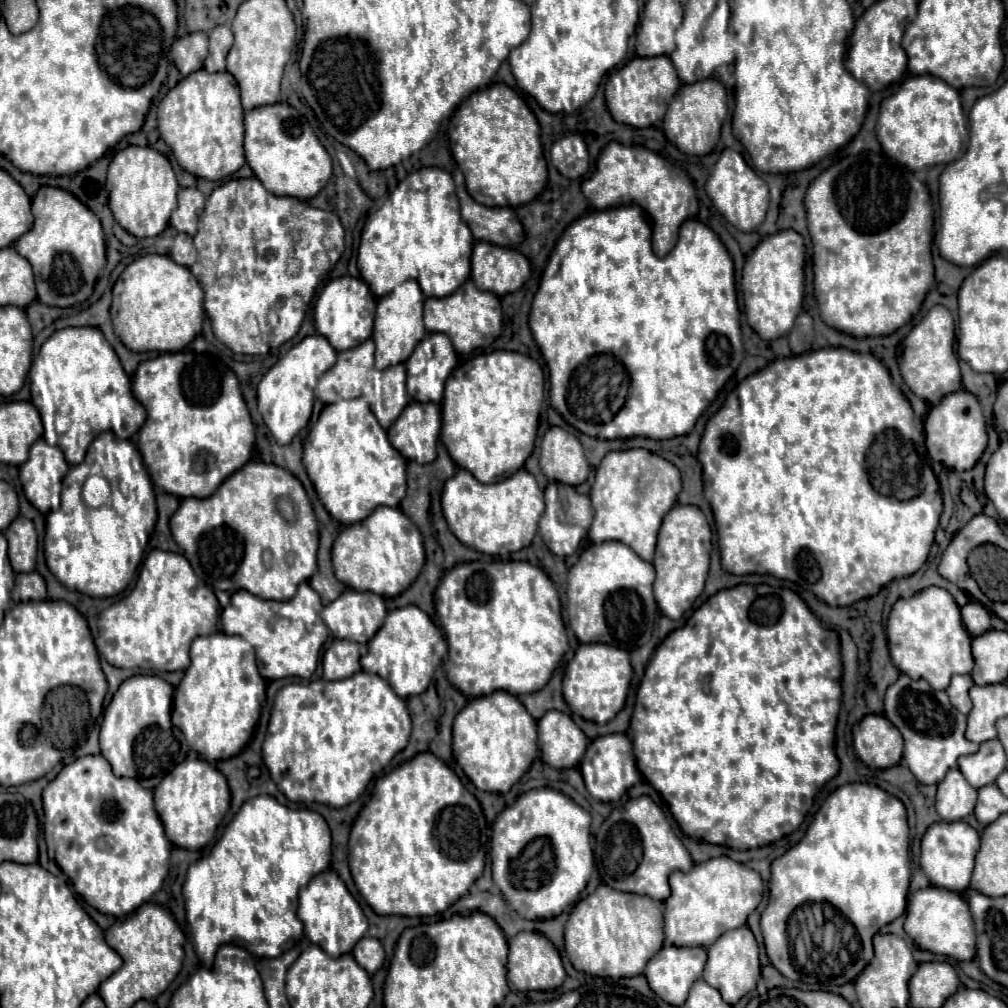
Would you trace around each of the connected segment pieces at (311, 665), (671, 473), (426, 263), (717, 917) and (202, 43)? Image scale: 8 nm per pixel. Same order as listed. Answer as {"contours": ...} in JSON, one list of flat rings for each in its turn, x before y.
{"contours":[[[303,582,299,584,297,596,293,596,293,600,287,602,263,600,259,596,253,596,251,592,237,590,233,594,233,602,229,602,229,606,221,614,221,624,225,634,241,636,249,644,253,644,257,654,257,666,263,678,267,680,287,676,309,678,315,672,319,650,329,636,329,628,325,628,321,612,323,612,321,598,307,582]],[[643,448,609,452,601,460,589,492,595,512,589,528,591,542,601,544,605,540,621,540,623,544,629,544,637,556,651,562,657,544,657,528,661,526,665,512,669,512,669,508,677,502,679,490,679,470,661,456,655,456]],[[419,168,399,182,383,206,367,218,357,266,375,296,389,294,409,278,419,282,425,296,449,296,453,288,459,288,469,278,471,246,473,236,461,220,451,174,441,168]],[[717,856,707,862,695,864,689,872,675,870,669,876,671,896,665,900,665,940,673,946,709,946,717,936,731,928,739,928,747,922,747,916,759,906,763,894,763,880,761,876,747,868,741,862,731,860,729,856]],[[191,32,183,38,177,38,171,46,171,58,183,76,187,76,189,72,201,70,205,56,207,56,205,32]]]}

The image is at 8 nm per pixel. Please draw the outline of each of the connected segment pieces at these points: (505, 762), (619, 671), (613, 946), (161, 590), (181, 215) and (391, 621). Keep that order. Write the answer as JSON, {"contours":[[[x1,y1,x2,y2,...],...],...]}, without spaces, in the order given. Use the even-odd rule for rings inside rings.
{"contours":[[[509,692,477,696,455,716,453,756,479,790,505,794,537,756,537,722]],[[581,644,565,668,563,698,575,714,583,716,585,720,605,724,623,708,631,674,633,670,625,650,609,644]],[[599,884,593,894,579,900,575,908,569,914,569,920,565,924,565,952,569,962,575,966,575,970,581,970,585,974,603,976,603,978,631,978,639,976,645,970,645,964,649,958,653,958,663,944,663,910,661,906,649,898,629,892,619,892,615,888,609,888,607,884]],[[151,550,129,596,99,614,95,644,99,654,117,668,185,670,189,666,191,640,213,634,217,618,219,604,212,588,200,582,185,556]],[[193,186,193,188,181,188,179,190,179,206,171,214,171,226,179,232,185,232,189,236,197,234,197,220,199,214,205,208,205,196]],[[417,606,397,608,387,614,385,624,379,628,377,636,369,640,369,652,361,658,365,672,377,674,383,680,389,680,391,688,401,698,421,694,431,684,433,672,441,662,441,656,447,652,443,634,431,622,431,618]]]}

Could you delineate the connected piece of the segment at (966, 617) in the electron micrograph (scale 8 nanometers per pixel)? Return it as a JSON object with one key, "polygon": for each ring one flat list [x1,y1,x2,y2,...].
{"polygon":[[969,602,961,608,961,616,963,616,963,624,969,632,969,636,979,636,981,632,991,630,991,614,989,610,979,604,979,602]]}

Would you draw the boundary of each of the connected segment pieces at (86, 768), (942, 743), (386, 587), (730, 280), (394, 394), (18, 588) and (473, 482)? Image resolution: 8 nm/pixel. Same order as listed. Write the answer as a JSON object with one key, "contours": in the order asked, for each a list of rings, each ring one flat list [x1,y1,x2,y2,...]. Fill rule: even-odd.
{"contours":[[[101,754,81,756,63,766,63,770,43,790,43,810,47,824,53,826,57,850,55,860,59,868,73,880,75,892,101,914,129,914,133,908,151,900,151,896,161,888,167,876,171,842,165,838,161,820,153,808,153,792,141,788,135,778,117,778]],[[905,674,887,688,885,716,903,734,904,751,901,764,907,766,913,776,923,784,939,784,947,770,957,768,957,758,977,752,979,744,965,738,967,716,957,712,945,692,933,690,925,680,913,680]],[[379,506,365,520,349,524,333,542,331,550,335,576,349,588,359,592,377,592,379,596,393,598,407,590,419,576,421,564,425,564,425,550,421,532,401,512,401,508]],[[641,206,593,210,585,216,581,216,581,220,575,220,573,224,569,224,569,228,565,228,563,236,555,244,555,248,549,256,549,262,543,270,539,290,537,290,533,304,531,304,529,328,533,332,535,342,541,348,545,364,549,368,549,382,551,382,551,390,549,390,551,400,549,402,571,426,575,426,583,434,589,434,589,436,595,436,595,438,611,440,611,438,645,436,645,438,651,438,651,440,669,440,669,438,675,438,675,436,689,434,693,430,697,418,715,400,717,392,725,386,725,382,735,374,735,370,737,370,737,366,741,364,741,358,743,358,743,342,741,342,741,328,739,328,739,306,737,306,735,278,733,278,733,260,731,260,727,248,723,246,723,242,719,240,719,236,713,234,713,230,699,220,693,220,693,218,685,220,681,230,679,230,679,240,677,240,675,248,667,256,659,258,659,256,655,256,655,252,651,248,651,232,653,232,651,220],[599,354,613,354,615,362,605,364,607,358,597,358],[593,368,595,368,595,374,589,372],[621,388,623,388,623,402,617,400,617,394,621,392]],[[395,364,381,370,381,402,383,402,383,418,379,420,379,424,387,430,393,424,393,420,401,414,401,410,409,404,403,364]],[[39,572,17,574,11,597,15,602,45,600,47,588,43,576]],[[459,468,443,486,441,508,457,540,483,554,507,556,531,544,545,504,535,476,525,468,493,484,481,484,469,470]]]}

